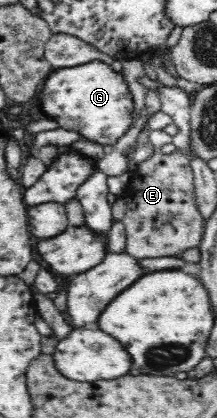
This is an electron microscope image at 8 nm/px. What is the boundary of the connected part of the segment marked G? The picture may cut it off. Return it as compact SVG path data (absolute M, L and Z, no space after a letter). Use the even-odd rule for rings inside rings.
M99 60L56 68L49 73L41 88L41 108L65 130L72 130L86 140L113 146L132 125L134 102L129 85L122 74Z

